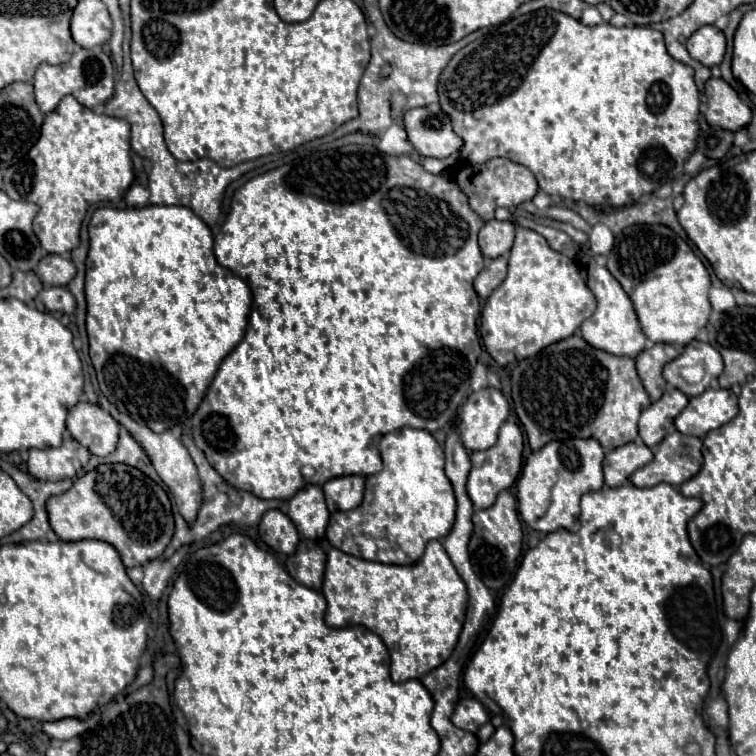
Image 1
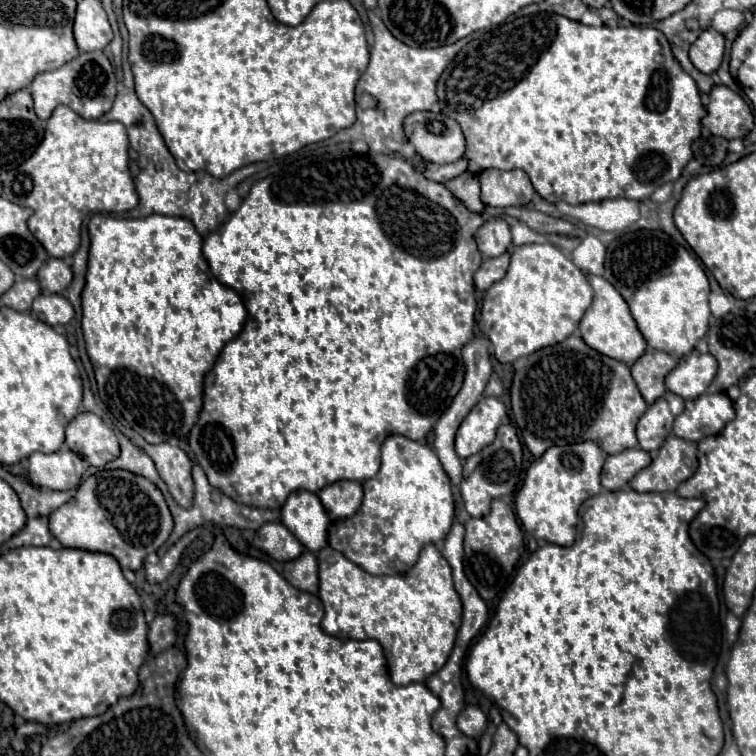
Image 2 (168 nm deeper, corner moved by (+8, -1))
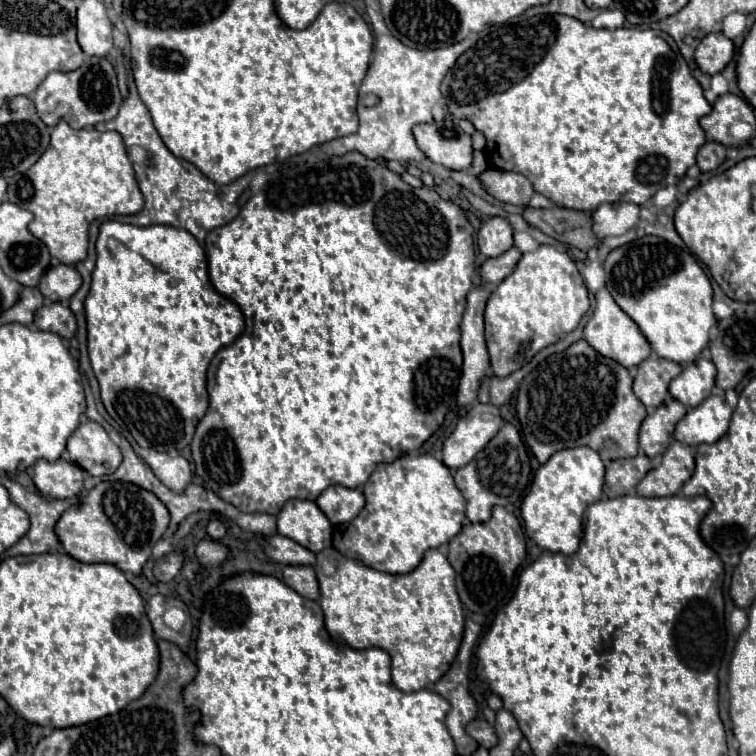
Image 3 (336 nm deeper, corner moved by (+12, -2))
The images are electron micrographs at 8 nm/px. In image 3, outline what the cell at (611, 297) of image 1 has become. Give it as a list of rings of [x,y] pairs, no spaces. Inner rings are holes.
[[[600,289],[596,293],[596,309],[592,319],[586,323],[584,327],[584,339],[604,357],[614,359],[616,363],[620,363],[626,369],[634,369],[638,367],[644,359],[648,359],[648,355],[652,353],[652,347],[648,343],[648,339],[642,335],[640,327],[616,305],[616,301],[612,299],[612,295],[606,289]]]

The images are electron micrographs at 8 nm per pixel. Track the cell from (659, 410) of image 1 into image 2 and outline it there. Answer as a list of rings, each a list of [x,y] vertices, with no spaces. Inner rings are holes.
[[[667,392],[660,400],[656,400],[648,410],[640,416],[636,426],[638,444],[646,452],[654,452],[662,446],[662,442],[672,432],[672,422],[684,410],[684,400]]]

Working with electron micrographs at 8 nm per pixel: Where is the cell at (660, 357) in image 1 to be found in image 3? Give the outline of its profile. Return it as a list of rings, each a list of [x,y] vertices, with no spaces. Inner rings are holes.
[[[650,355],[636,369],[636,377],[634,377],[636,397],[648,409],[660,407],[660,403],[664,403],[664,399],[668,395],[668,383],[676,375],[680,375],[680,371],[682,371],[682,367],[678,363],[662,359],[658,355]]]

